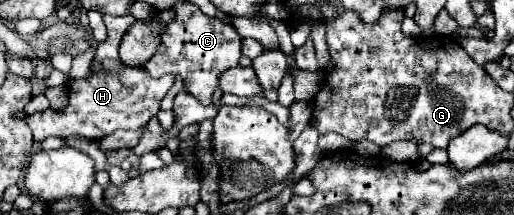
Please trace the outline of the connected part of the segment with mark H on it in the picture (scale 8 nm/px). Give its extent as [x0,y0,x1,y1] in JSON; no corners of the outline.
[26,66,174,142]

